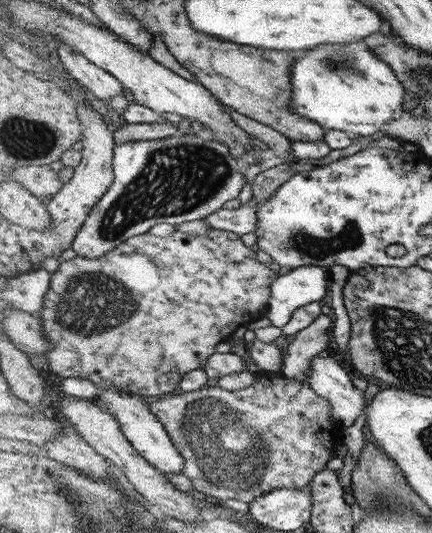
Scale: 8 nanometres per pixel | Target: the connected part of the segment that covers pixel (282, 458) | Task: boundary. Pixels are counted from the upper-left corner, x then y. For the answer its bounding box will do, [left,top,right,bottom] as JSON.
[149,372,345,504]

